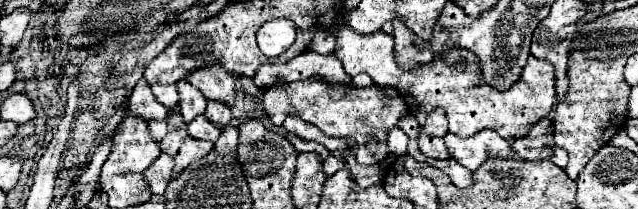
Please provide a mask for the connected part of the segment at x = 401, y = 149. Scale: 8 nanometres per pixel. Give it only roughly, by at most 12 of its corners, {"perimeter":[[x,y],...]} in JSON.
{"perimeter":[[400,127],[388,133],[388,147],[394,155],[406,155],[408,135]]}

